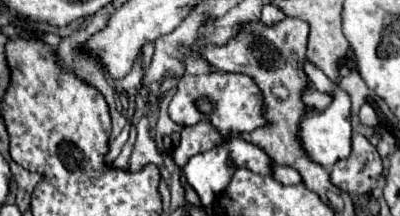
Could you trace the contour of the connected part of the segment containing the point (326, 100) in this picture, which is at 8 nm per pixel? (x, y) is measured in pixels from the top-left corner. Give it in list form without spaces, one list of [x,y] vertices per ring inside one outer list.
[[[306,87],[306,89],[302,91],[300,99],[302,99],[306,105],[314,107],[315,109],[324,109],[324,107],[330,105],[332,95],[322,93],[322,91],[318,91],[316,87]]]

